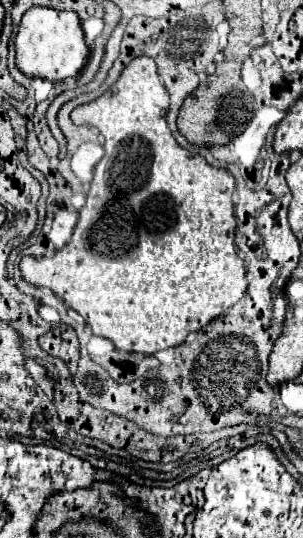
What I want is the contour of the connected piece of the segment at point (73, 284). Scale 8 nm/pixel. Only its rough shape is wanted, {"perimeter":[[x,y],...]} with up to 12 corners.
{"perimeter":[[156,62],[72,122],[104,158],[72,240],[24,256],[118,350],[246,294],[236,180],[180,148]]}

